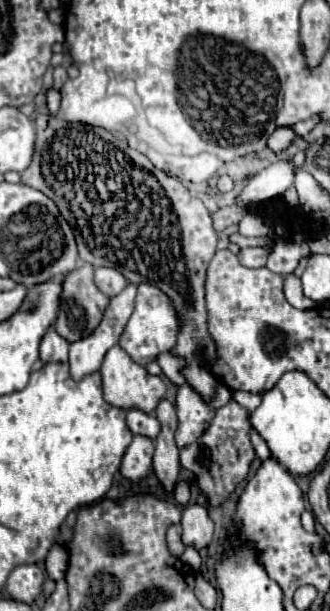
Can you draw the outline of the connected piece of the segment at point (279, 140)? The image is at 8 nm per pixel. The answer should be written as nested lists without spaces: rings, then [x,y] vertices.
[[[277,127],[277,129],[271,133],[267,145],[269,145],[269,149],[271,149],[273,153],[281,153],[281,151],[285,151],[289,145],[293,145],[295,139],[297,139],[297,133],[295,133],[293,129],[289,129],[289,127]]]

